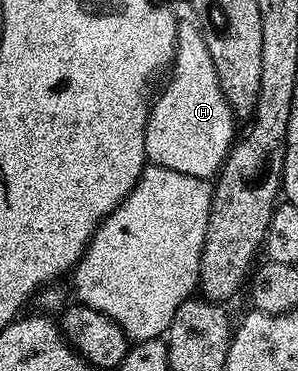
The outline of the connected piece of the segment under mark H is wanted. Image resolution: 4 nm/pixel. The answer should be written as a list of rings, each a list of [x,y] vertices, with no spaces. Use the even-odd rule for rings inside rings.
[[[188,23],[179,24],[176,58],[171,71],[172,80],[165,85],[157,101],[155,98],[148,114],[144,130],[147,162],[153,167],[174,169],[174,173],[215,180],[237,138],[238,119],[232,114],[232,106],[222,93],[203,34],[199,30],[196,32]]]

